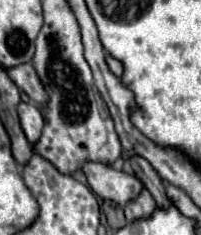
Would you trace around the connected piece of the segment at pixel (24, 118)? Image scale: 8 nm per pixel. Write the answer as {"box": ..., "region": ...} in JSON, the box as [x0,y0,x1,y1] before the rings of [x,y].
{"box":[19,103,43,143],"region":[[[19,103],[19,119],[21,119],[21,127],[29,139],[29,143],[35,143],[41,135],[41,129],[43,129],[43,115],[39,111],[39,107],[35,107],[33,103]]]}

